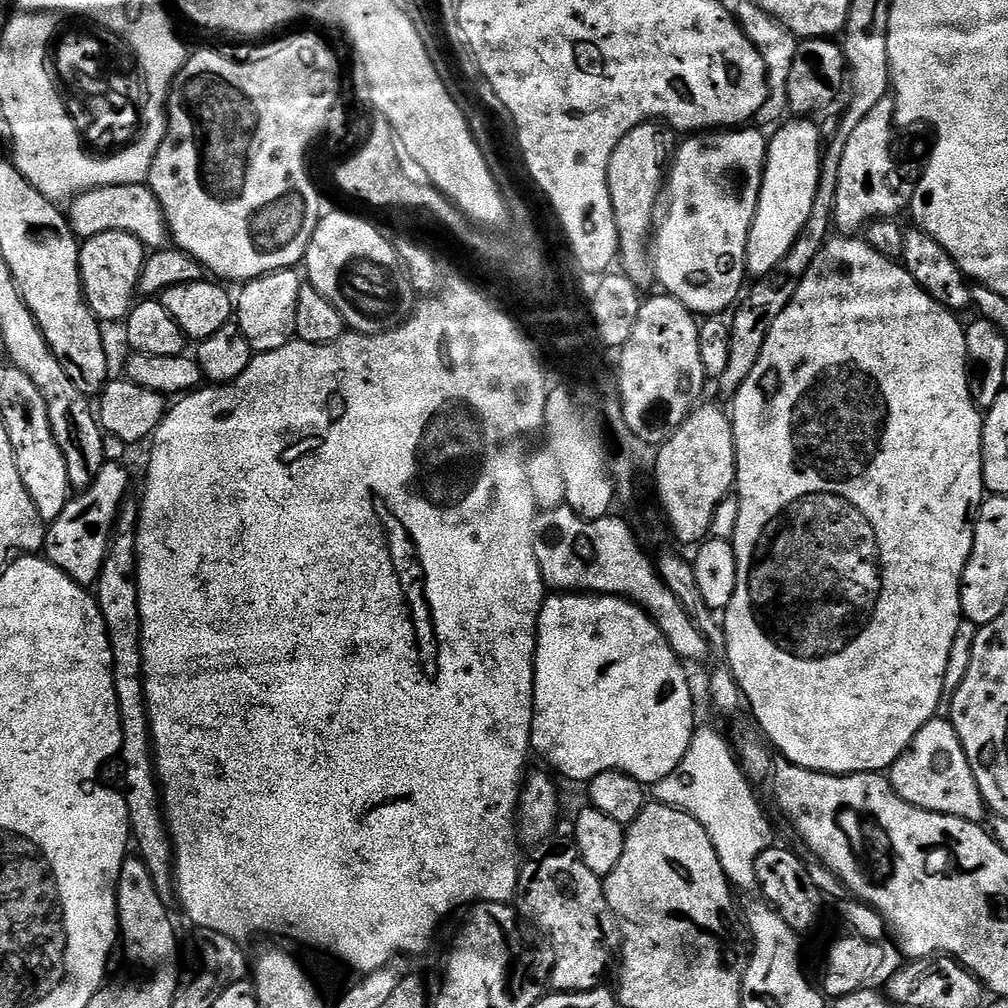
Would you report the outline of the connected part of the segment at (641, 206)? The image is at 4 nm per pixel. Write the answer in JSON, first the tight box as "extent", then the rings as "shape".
{"extent":[608,122,670,264],"shape":[[[642,122],[634,130],[630,130],[620,139],[618,146],[608,159],[608,195],[614,206],[614,218],[620,235],[620,251],[623,259],[636,264],[640,260],[640,251],[645,251],[645,241],[649,239],[654,228],[654,212],[652,207],[658,200],[656,179],[663,177],[666,165],[670,160],[670,148],[664,141],[664,136],[656,132],[657,125],[652,122]]]}

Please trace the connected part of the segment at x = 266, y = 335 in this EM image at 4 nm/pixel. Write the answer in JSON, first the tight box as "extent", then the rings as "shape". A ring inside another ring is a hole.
{"extent":[234,270,302,353],"shape":[[[296,270],[271,272],[241,287],[240,297],[234,300],[234,323],[257,353],[281,351],[293,339],[301,287],[302,276]]]}

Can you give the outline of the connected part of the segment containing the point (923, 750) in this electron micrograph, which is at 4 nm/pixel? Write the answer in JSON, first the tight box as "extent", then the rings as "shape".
{"extent":[890,718,986,821],"shape":[[[937,718],[926,722],[912,739],[911,746],[893,762],[890,779],[893,790],[902,799],[924,812],[941,812],[963,820],[983,821],[986,805],[951,719]]]}

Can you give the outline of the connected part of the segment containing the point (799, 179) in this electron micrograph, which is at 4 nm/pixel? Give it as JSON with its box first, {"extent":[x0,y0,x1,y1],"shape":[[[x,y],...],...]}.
{"extent":[746,118,822,277],"shape":[[[792,118],[777,130],[766,144],[764,176],[754,200],[756,213],[748,232],[746,268],[757,277],[767,276],[781,264],[804,232],[806,222],[814,210],[820,185],[822,148],[818,146],[818,132],[811,119]]]}

